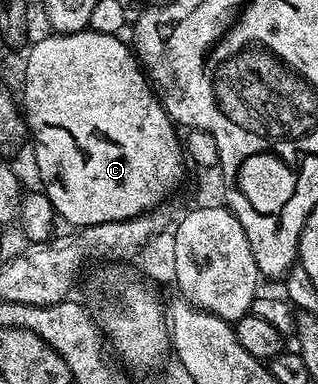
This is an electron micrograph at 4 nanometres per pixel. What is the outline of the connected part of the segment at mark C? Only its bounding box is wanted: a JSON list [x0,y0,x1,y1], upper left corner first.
[20,29,184,229]

